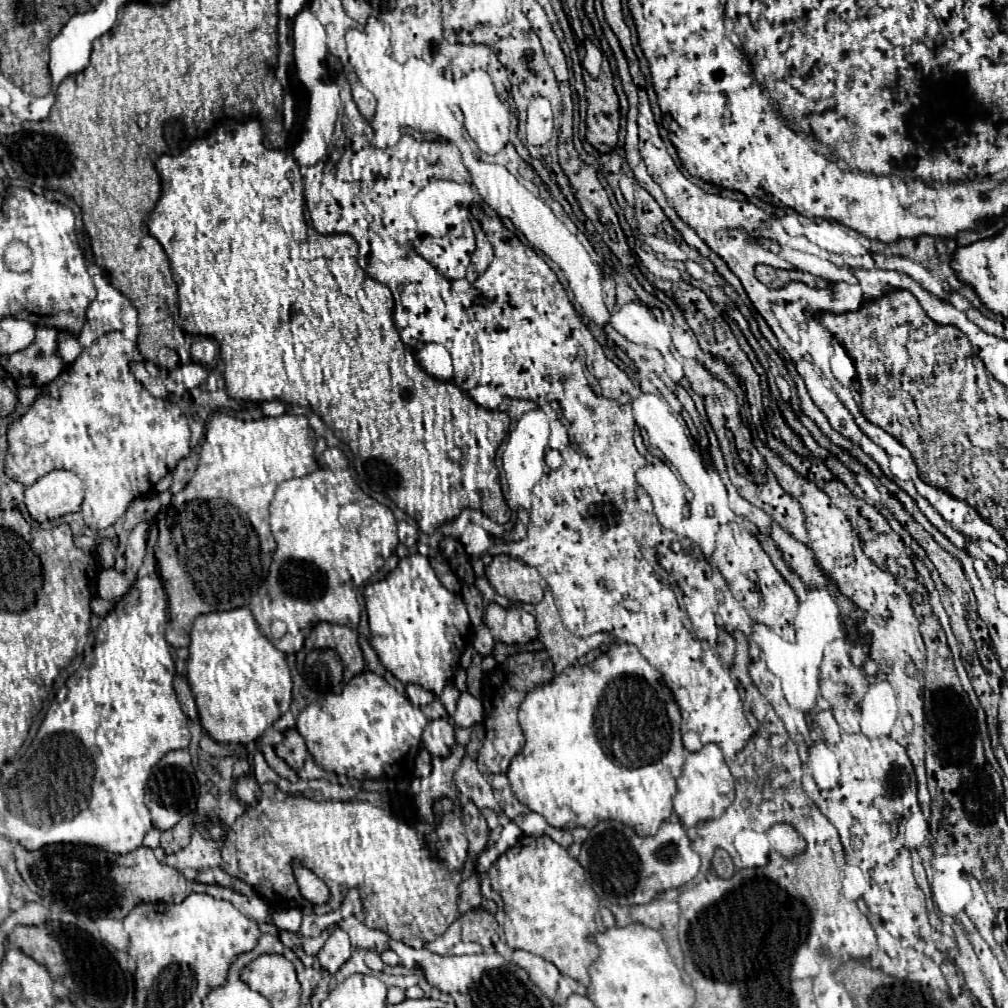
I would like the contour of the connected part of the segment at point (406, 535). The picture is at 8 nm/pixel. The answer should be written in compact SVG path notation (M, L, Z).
M401 521L401 523L399 523L399 541L401 541L403 545L409 543L407 547L417 545L417 543L419 543L419 529L413 527L413 525L409 525L409 523L405 523L405 521Z

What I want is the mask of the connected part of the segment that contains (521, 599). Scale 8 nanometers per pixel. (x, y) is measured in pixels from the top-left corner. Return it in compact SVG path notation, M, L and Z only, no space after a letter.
M495 555L485 567L485 575L491 587L513 603L539 603L543 599L543 577L539 571L509 555Z

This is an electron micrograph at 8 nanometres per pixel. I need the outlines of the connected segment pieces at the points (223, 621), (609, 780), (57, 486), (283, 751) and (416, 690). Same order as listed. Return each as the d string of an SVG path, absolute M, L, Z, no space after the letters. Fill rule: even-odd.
M249 607L231 611L213 611L199 615L191 629L191 645L187 659L187 681L193 691L201 727L219 743L251 743L263 735L291 705L292 675L287 667L285 653L273 647L273 643L259 629Z
M607 651L601 657L597 657L593 663L571 665L571 667L563 669L563 673L555 675L551 683L535 687L525 697L525 701L519 707L519 725L525 733L527 743L525 743L523 751L519 755L515 755L515 759L509 765L507 777L511 783L511 791L517 795L517 799L523 805L527 805L531 811L543 815L549 825L561 827L561 829L579 827L579 825L585 829L593 829L599 821L615 819L615 821L629 825L631 829L635 829L637 835L653 835L659 829L659 825L671 817L673 795L677 793L677 777L681 775L683 763L685 763L685 747L681 743L681 713L679 713L673 693L661 679L661 673L641 653L639 655L609 655L609 651Z
M55 469L25 487L25 507L39 523L79 511L81 501L83 483L73 471Z
M297 729L285 731L285 737L281 743L275 745L275 753L295 771L303 769L303 763L307 759L307 747L305 739L297 733Z
M405 685L405 691L407 691L407 697L409 697L409 701L413 703L413 705L427 705L427 703L431 703L433 699L435 699L435 695L433 693L429 693L429 691L425 691L423 687L419 687L419 685Z

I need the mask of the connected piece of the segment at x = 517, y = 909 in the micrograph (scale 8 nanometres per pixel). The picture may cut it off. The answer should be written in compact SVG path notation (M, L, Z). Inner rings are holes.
M547 835L531 837L529 845L517 843L503 853L489 869L493 889L499 891L505 903L505 937L511 949L525 949L541 955L555 967L589 985L589 965L595 961L595 945L589 941L597 927L599 897L585 881L585 871L579 861L569 857L567 849Z

